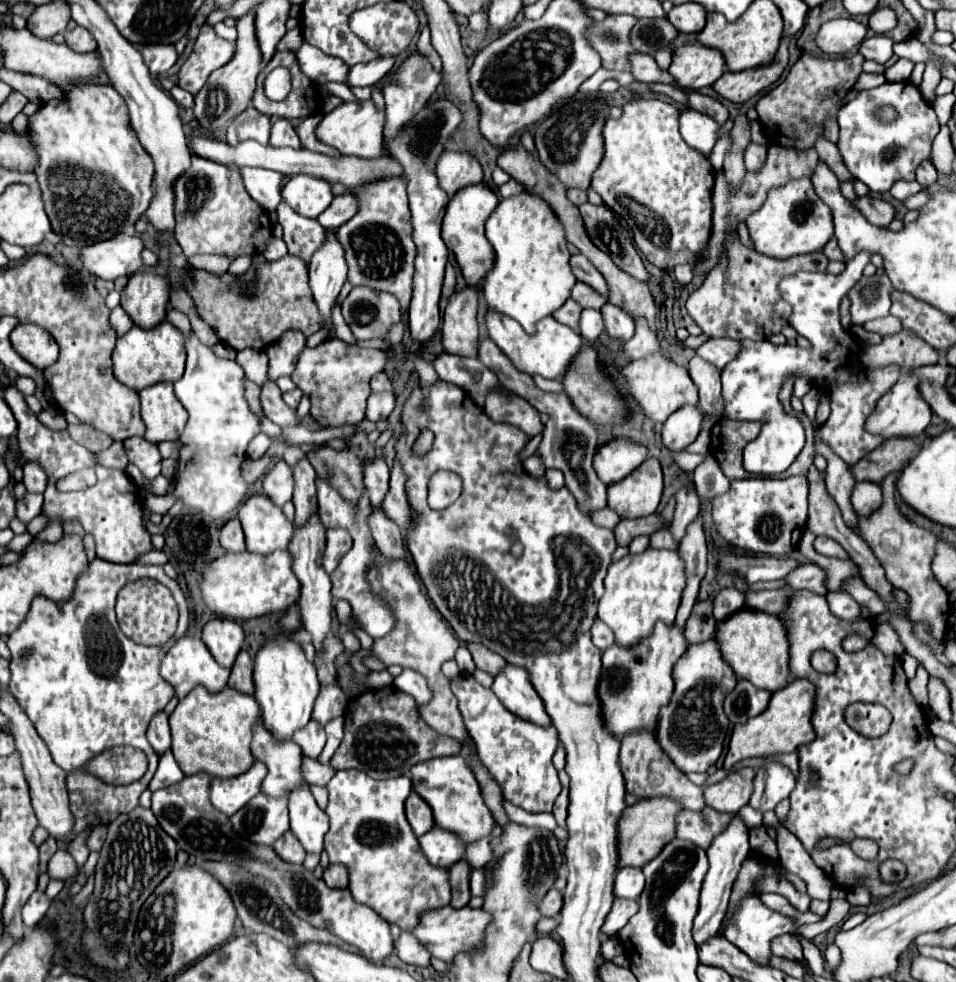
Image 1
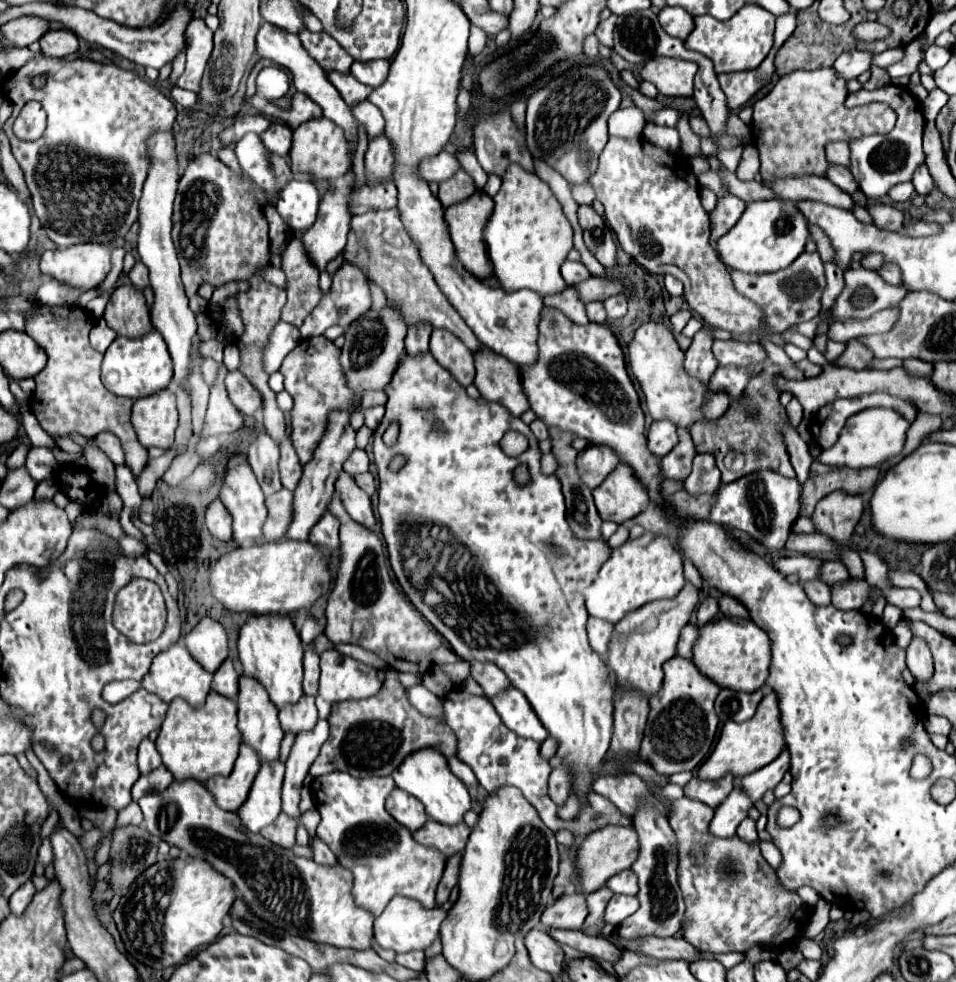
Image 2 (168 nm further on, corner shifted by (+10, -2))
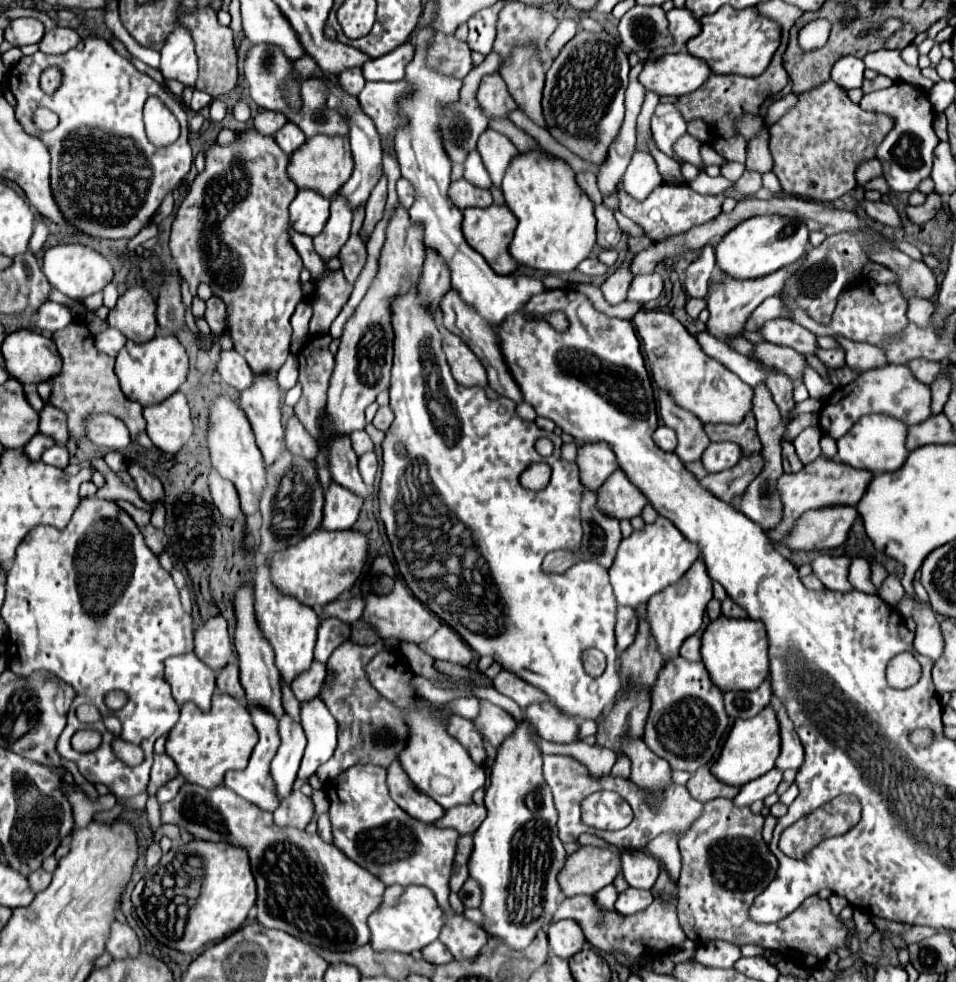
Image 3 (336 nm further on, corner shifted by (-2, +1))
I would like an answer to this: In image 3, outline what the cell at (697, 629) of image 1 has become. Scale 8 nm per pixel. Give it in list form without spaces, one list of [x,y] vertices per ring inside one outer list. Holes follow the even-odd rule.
[[[694,634],[684,640],[680,646],[680,656],[686,658],[688,662],[700,662],[700,636]]]

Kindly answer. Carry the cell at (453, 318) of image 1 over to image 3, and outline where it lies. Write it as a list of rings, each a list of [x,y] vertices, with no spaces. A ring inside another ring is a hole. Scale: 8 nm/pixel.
[[[444,330],[444,352],[452,374],[460,386],[486,386],[486,370],[476,358],[476,354],[448,330]]]

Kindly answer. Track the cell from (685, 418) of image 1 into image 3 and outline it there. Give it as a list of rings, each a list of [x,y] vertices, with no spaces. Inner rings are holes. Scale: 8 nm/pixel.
[[[660,426],[654,432],[654,442],[666,452],[674,452],[674,448],[676,448],[676,432],[672,428],[668,428],[668,426]]]

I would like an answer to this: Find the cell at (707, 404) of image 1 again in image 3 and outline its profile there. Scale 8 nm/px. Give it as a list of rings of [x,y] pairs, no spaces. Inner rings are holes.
[[[790,264],[782,270],[776,270],[768,276],[762,278],[754,278],[754,280],[724,280],[718,282],[714,278],[708,280],[708,310],[710,310],[710,320],[708,320],[708,332],[716,338],[720,338],[722,342],[726,342],[726,336],[738,334],[744,330],[744,322],[748,320],[748,316],[768,298],[768,296],[776,296],[780,294],[780,290],[784,288],[786,280],[798,270],[798,264]]]

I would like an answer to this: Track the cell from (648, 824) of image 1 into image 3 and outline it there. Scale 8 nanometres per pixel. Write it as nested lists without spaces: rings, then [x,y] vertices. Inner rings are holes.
[[[582,846],[566,858],[558,874],[558,884],[564,896],[596,894],[600,888],[612,884],[620,870],[620,856],[610,850]]]

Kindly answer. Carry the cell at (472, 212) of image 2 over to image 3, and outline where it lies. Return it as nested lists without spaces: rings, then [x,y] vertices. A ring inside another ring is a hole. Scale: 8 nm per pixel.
[[[492,204],[490,208],[466,208],[462,220],[462,232],[468,242],[478,254],[484,256],[484,260],[490,264],[490,268],[498,274],[512,274],[516,270],[514,258],[508,254],[508,246],[512,242],[512,234],[516,230],[516,216],[506,208],[506,206],[496,206]]]

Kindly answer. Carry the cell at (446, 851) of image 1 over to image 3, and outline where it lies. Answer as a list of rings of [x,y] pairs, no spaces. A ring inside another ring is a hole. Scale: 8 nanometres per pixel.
[[[458,804],[444,812],[444,816],[436,822],[440,828],[454,828],[460,834],[472,834],[480,822],[486,818],[486,808],[480,804]]]

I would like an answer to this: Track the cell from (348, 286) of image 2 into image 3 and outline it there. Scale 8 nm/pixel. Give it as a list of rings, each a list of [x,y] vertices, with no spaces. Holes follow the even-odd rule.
[[[350,234],[348,242],[342,246],[338,258],[342,264],[344,276],[348,278],[348,282],[354,284],[354,280],[358,278],[358,274],[362,272],[362,268],[366,264],[366,244],[362,242],[362,238],[358,234]]]

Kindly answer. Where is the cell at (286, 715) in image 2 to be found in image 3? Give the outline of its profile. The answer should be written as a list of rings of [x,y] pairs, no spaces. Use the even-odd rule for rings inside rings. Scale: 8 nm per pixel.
[[[314,660],[312,666],[306,672],[298,674],[292,680],[292,692],[296,694],[296,698],[300,702],[304,702],[308,698],[314,698],[314,696],[320,694],[320,686],[322,686],[324,678],[326,678],[326,664]]]

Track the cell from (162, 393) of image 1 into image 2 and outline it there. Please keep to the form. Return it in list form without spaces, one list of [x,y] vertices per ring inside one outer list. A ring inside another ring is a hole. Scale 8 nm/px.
[[[162,389],[154,395],[134,401],[132,425],[138,441],[148,447],[168,449],[174,443],[174,431],[178,425],[176,395],[172,389]]]

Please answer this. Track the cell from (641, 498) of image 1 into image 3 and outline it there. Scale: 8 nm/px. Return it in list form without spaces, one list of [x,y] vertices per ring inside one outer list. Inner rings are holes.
[[[622,470],[610,474],[610,478],[596,490],[598,494],[598,508],[612,518],[624,520],[634,518],[642,512],[644,504],[648,502],[644,494],[624,476]]]

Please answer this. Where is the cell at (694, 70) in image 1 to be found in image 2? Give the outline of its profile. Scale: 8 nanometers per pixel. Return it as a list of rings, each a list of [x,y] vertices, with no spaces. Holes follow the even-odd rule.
[[[654,57],[642,69],[642,79],[652,81],[662,95],[692,97],[692,81],[698,65],[684,59]]]

